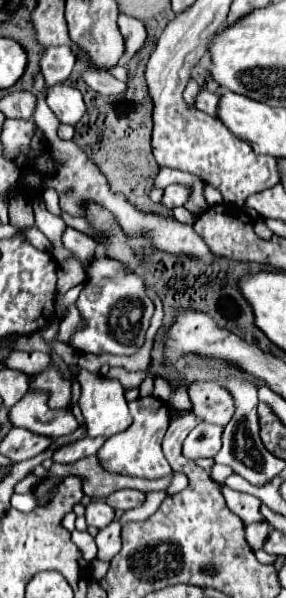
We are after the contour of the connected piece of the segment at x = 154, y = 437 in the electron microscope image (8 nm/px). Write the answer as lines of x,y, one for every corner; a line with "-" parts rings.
147,396
147,398
137,398
129,402
129,410
133,416
133,424
125,432
109,438
97,454
103,468
115,474
129,474
129,476
139,476
147,480
157,480
157,478
167,476
171,472
171,466
167,458
163,456
161,442
163,442
163,436
171,420
169,406
159,398

